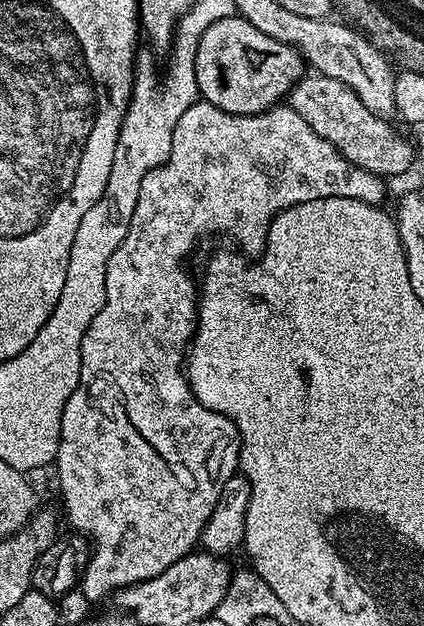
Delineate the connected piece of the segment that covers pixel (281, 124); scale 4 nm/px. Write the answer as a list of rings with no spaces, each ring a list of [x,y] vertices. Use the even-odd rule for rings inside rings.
[[[198,100],[186,112],[182,112],[178,124],[174,124],[174,140],[170,144],[170,156],[158,168],[146,172],[142,180],[142,189],[138,192],[133,219],[130,220],[129,230],[126,232],[122,244],[110,256],[109,266],[106,268],[106,296],[101,311],[91,320],[81,344],[81,378],[73,395],[66,402],[62,412],[61,442],[54,461],[56,478],[60,481],[60,494],[64,497],[64,510],[68,513],[68,522],[76,532],[87,532],[90,535],[90,557],[88,567],[82,571],[78,582],[81,590],[90,601],[115,595],[116,591],[138,584],[142,580],[150,580],[170,564],[177,562],[182,556],[193,553],[200,541],[200,533],[206,528],[210,520],[210,512],[214,512],[214,504],[218,504],[218,496],[222,496],[222,484],[230,480],[230,476],[237,473],[240,461],[240,433],[236,425],[226,416],[206,408],[193,396],[188,386],[188,375],[185,370],[186,351],[196,333],[196,308],[198,305],[198,286],[183,270],[184,257],[192,250],[192,245],[203,234],[229,234],[238,247],[239,253],[255,260],[263,254],[268,243],[268,229],[270,224],[283,210],[289,210],[310,200],[319,198],[353,198],[362,200],[371,206],[380,206],[384,198],[385,179],[378,174],[372,174],[366,168],[358,168],[346,160],[335,148],[298,112],[292,110],[291,105],[277,104],[264,114],[231,114],[209,102]]]

